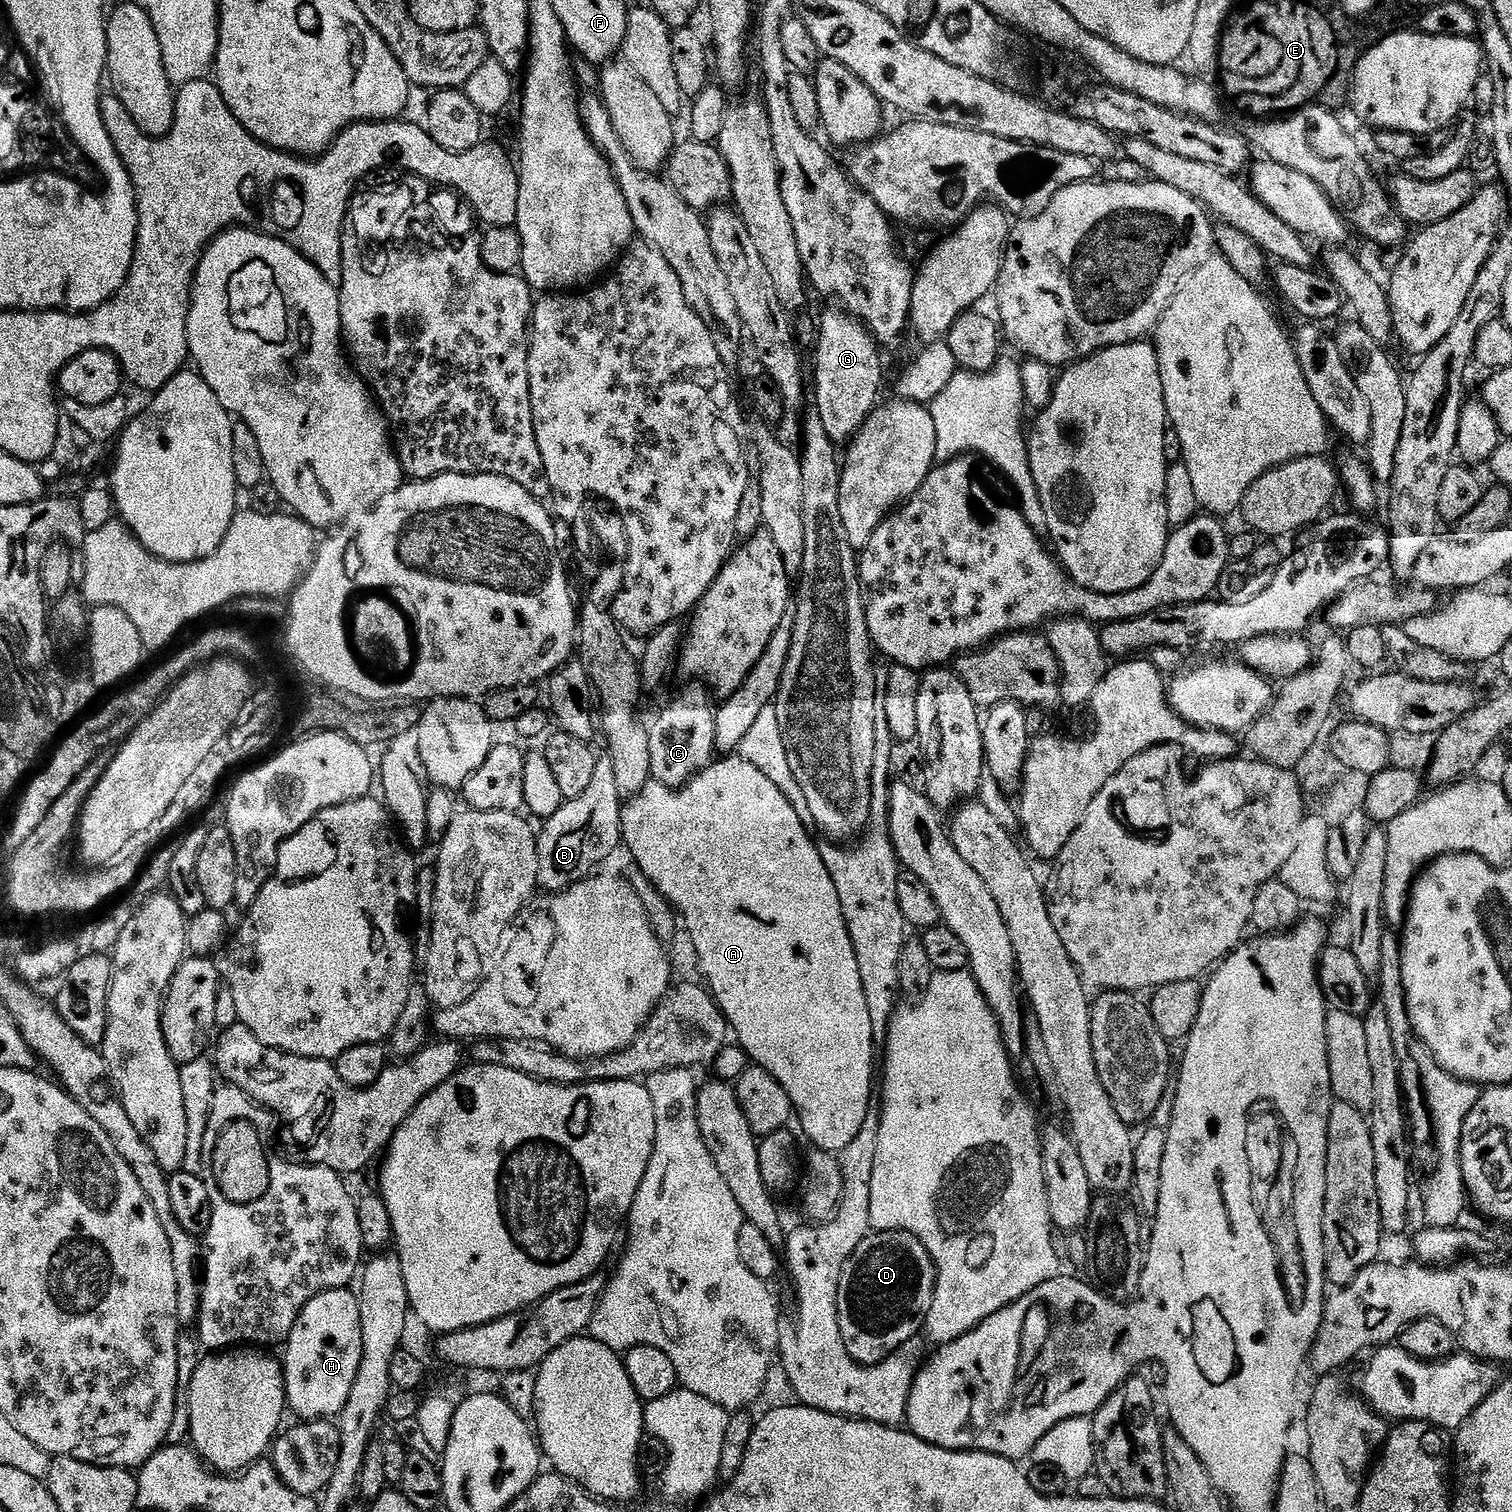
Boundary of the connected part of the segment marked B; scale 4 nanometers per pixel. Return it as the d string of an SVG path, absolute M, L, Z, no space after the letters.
M604 754L594 766L594 778L590 787L578 798L565 800L564 805L549 820L543 821L539 829L536 849L538 850L537 885L545 893L562 892L580 880L586 880L597 871L603 860L608 860L622 844L620 834L620 809L622 801L618 794L614 762Z

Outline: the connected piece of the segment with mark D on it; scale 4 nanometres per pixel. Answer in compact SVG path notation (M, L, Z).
M873 1231L858 1246L858 1250L854 1250L854 1254L844 1263L844 1269L840 1275L840 1289L838 1290L838 1326L842 1330L842 1342L846 1346L846 1350L860 1364L877 1364L882 1362L887 1356L892 1356L894 1350L898 1350L906 1342L917 1339L921 1335L922 1329L925 1327L928 1311L930 1310L930 1302L934 1302L934 1290L936 1289L936 1267L930 1258L930 1254L926 1250L926 1246L922 1246L922 1242L918 1238L914 1238L914 1234L909 1232L878 1232Z

